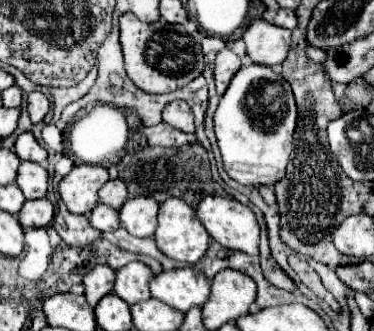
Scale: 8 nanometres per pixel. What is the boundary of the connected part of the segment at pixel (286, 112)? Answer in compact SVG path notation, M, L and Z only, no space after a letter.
M242 66L222 96L214 122L218 148L230 178L246 186L270 186L278 182L284 176L288 158L294 150L294 128L296 104L288 80L276 74L270 66Z

